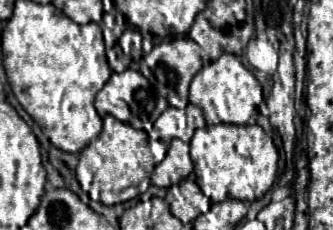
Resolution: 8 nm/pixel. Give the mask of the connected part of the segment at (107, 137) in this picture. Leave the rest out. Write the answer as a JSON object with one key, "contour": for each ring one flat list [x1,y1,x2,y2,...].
{"contour":[[108,115,108,117,104,117,104,129,98,135,98,139,94,139,80,153,76,178,81,189,88,194,92,201,104,205,124,203,124,201,130,201,130,199,142,195,150,187,150,173,155,164,164,159,167,150,165,142,150,140,149,144,149,136,146,135,146,131,138,131,126,123,120,123,112,115]]}

